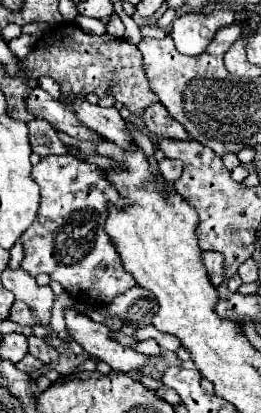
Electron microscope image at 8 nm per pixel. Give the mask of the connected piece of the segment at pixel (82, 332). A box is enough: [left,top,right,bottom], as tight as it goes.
[66,309,152,371]

